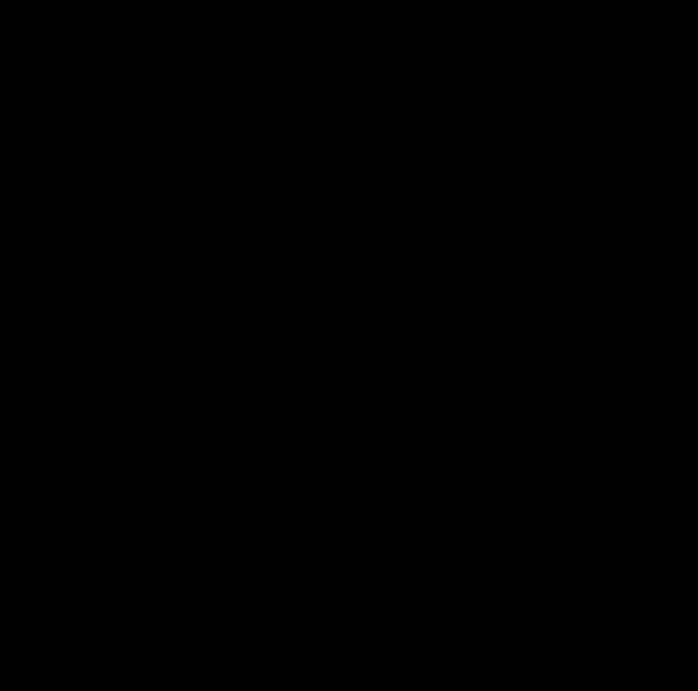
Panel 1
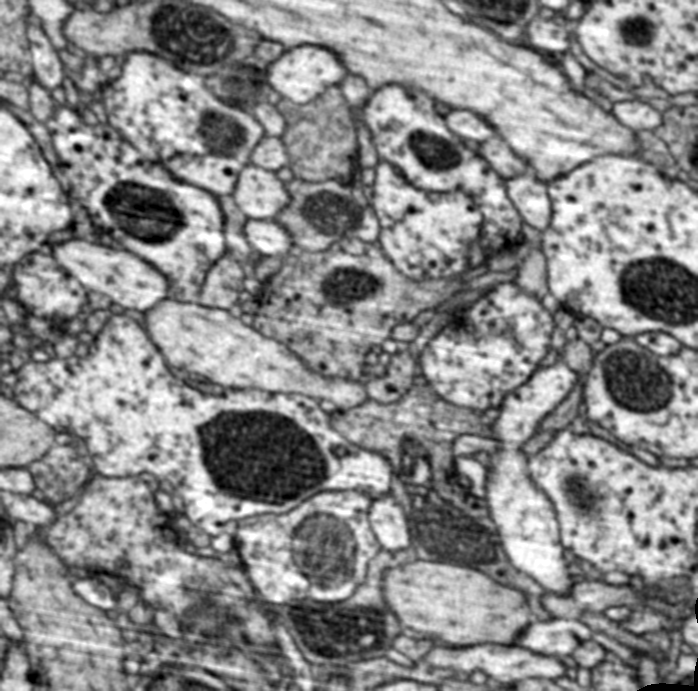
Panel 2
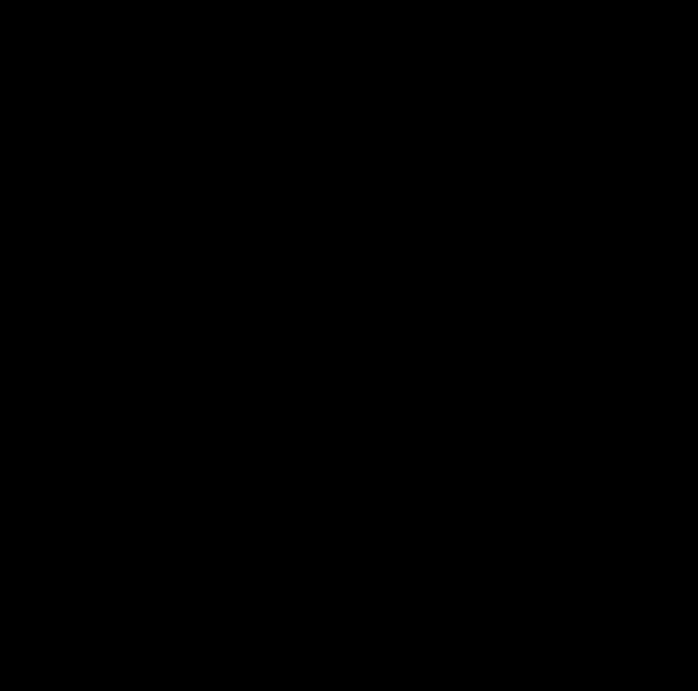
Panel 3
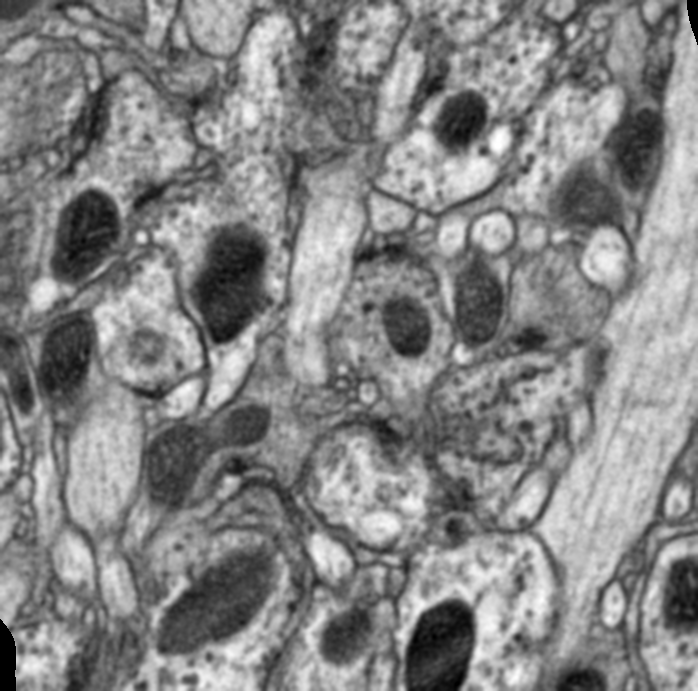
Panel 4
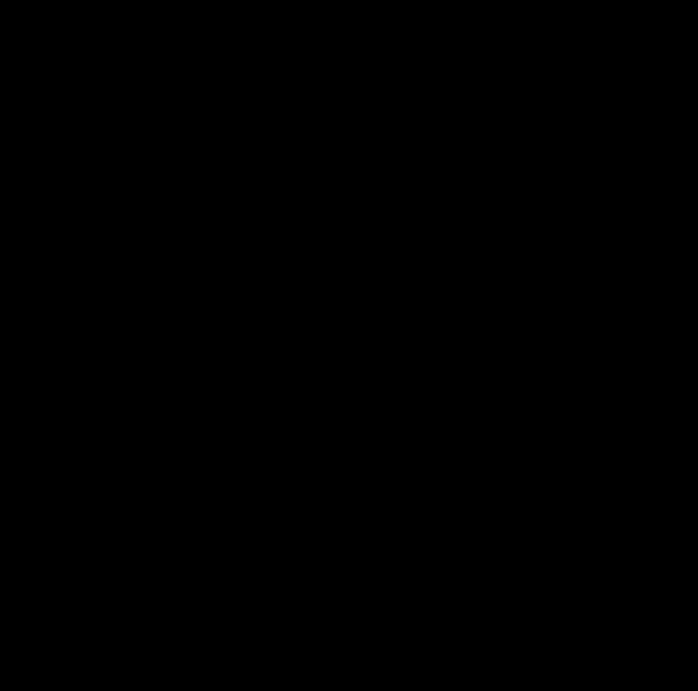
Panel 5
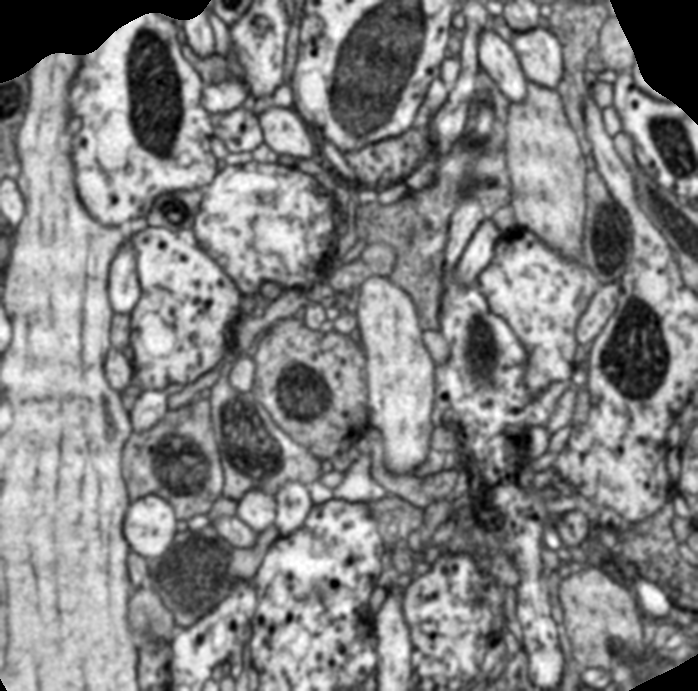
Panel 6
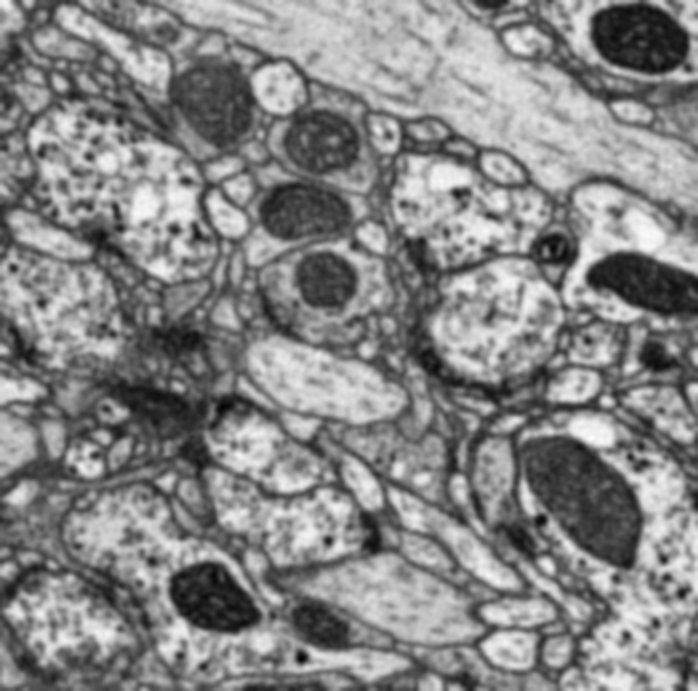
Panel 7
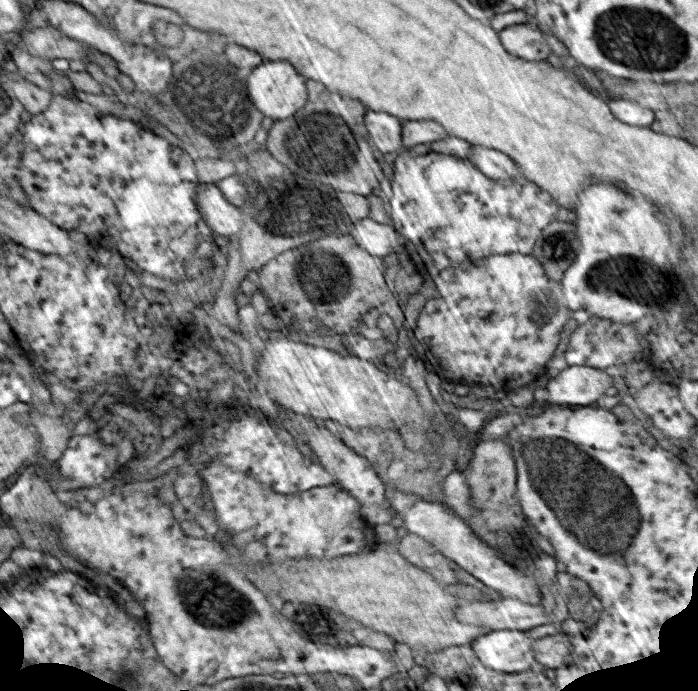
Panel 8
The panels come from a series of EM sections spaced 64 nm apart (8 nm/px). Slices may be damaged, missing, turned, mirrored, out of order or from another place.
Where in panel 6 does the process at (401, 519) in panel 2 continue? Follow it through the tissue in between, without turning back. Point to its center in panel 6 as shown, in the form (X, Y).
(477, 253)

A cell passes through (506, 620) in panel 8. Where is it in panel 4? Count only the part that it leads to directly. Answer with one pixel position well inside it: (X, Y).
(116, 588)

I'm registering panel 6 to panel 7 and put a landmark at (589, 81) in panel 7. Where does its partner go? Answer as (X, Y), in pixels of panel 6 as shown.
(4, 254)

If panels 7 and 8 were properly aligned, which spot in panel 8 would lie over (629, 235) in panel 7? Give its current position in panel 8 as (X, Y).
(629, 235)

